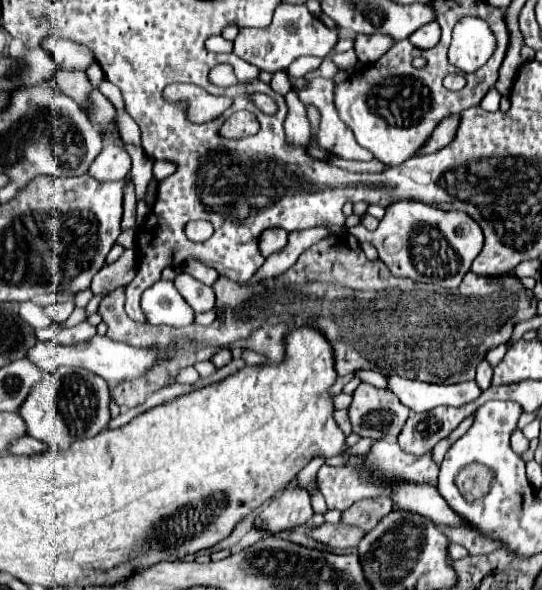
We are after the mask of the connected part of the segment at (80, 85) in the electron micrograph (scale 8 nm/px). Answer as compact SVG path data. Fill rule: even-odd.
M59 67L55 79L57 79L59 89L61 89L65 95L69 95L71 99L75 99L79 105L87 105L87 97L89 97L89 93L91 93L95 87L93 87L91 81L87 79L87 73L85 73L85 71L79 71L79 69L75 69L75 71L65 71L65 69Z

